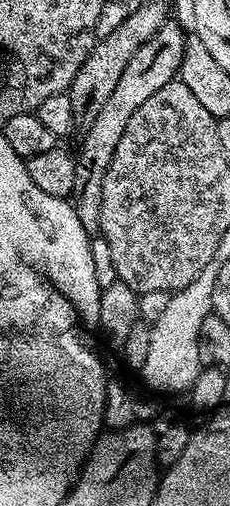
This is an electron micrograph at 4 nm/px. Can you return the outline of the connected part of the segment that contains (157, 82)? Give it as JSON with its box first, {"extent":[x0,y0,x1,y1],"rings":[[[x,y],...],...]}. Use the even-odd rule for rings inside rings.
{"extent":[69,22,187,234],"rings":[[[168,22],[141,46],[129,58],[125,70],[121,74],[117,87],[113,94],[109,94],[109,99],[105,101],[105,106],[97,110],[97,118],[82,133],[83,141],[79,144],[79,152],[75,156],[75,173],[73,174],[73,190],[69,197],[72,206],[77,210],[77,218],[81,226],[85,226],[88,234],[98,233],[101,222],[101,190],[105,182],[105,174],[113,162],[113,150],[117,150],[117,142],[121,142],[121,134],[125,134],[125,126],[129,118],[133,118],[133,113],[137,111],[137,106],[145,102],[161,86],[165,86],[171,80],[176,79],[181,66],[181,58],[185,54],[185,42],[187,36],[174,22]]]}

